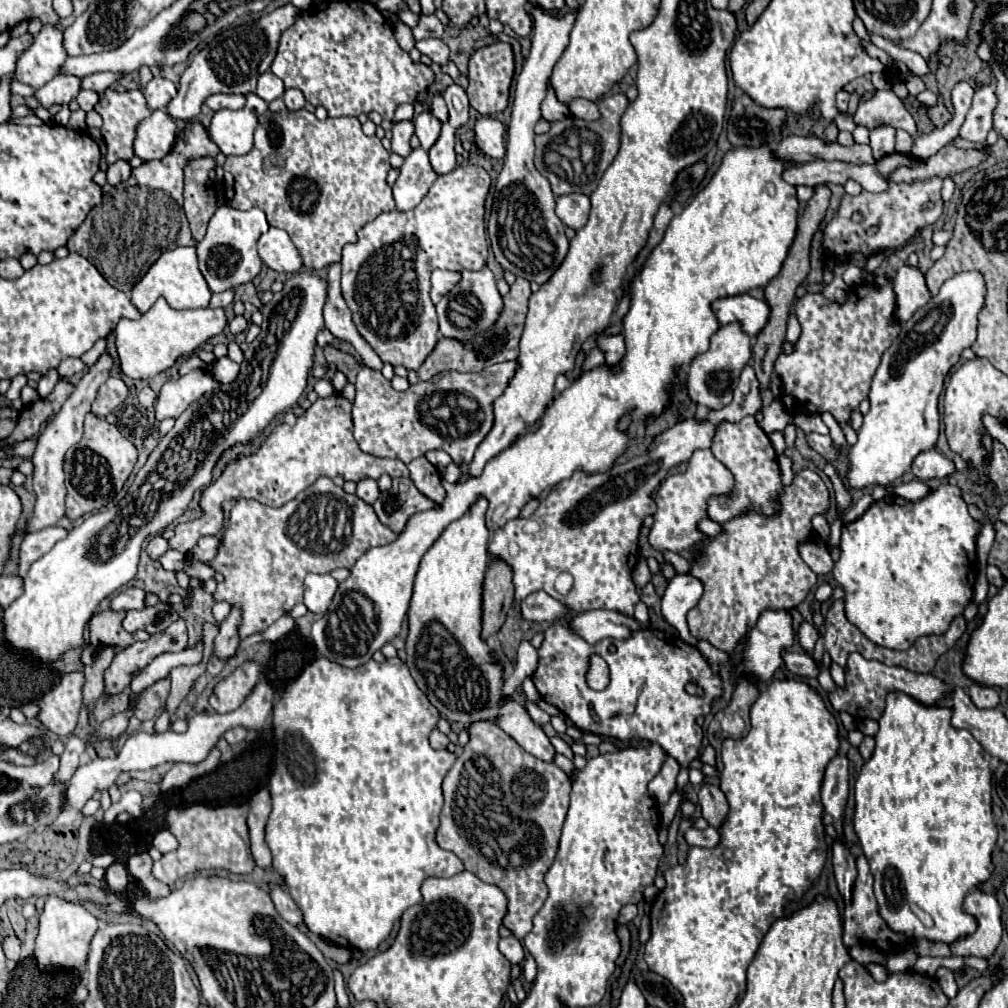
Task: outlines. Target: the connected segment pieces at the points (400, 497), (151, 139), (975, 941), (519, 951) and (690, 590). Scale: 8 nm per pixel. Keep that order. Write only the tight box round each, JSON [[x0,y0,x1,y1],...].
[[372,479,436,533],[134,109,176,161],[950,891,1002,959],[498,937,524,965],[662,575,704,645]]

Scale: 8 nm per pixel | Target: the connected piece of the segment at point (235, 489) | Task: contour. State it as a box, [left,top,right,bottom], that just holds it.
[168,393,408,553]

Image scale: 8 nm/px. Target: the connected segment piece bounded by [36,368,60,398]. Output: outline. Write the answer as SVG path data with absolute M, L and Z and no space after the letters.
M51 368L48 372L39 380L36 388L41 398L47 397L54 389L60 376L56 369Z

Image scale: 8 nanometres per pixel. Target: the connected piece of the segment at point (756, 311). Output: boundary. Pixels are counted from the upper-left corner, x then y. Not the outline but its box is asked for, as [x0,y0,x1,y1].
[712,293,768,335]

